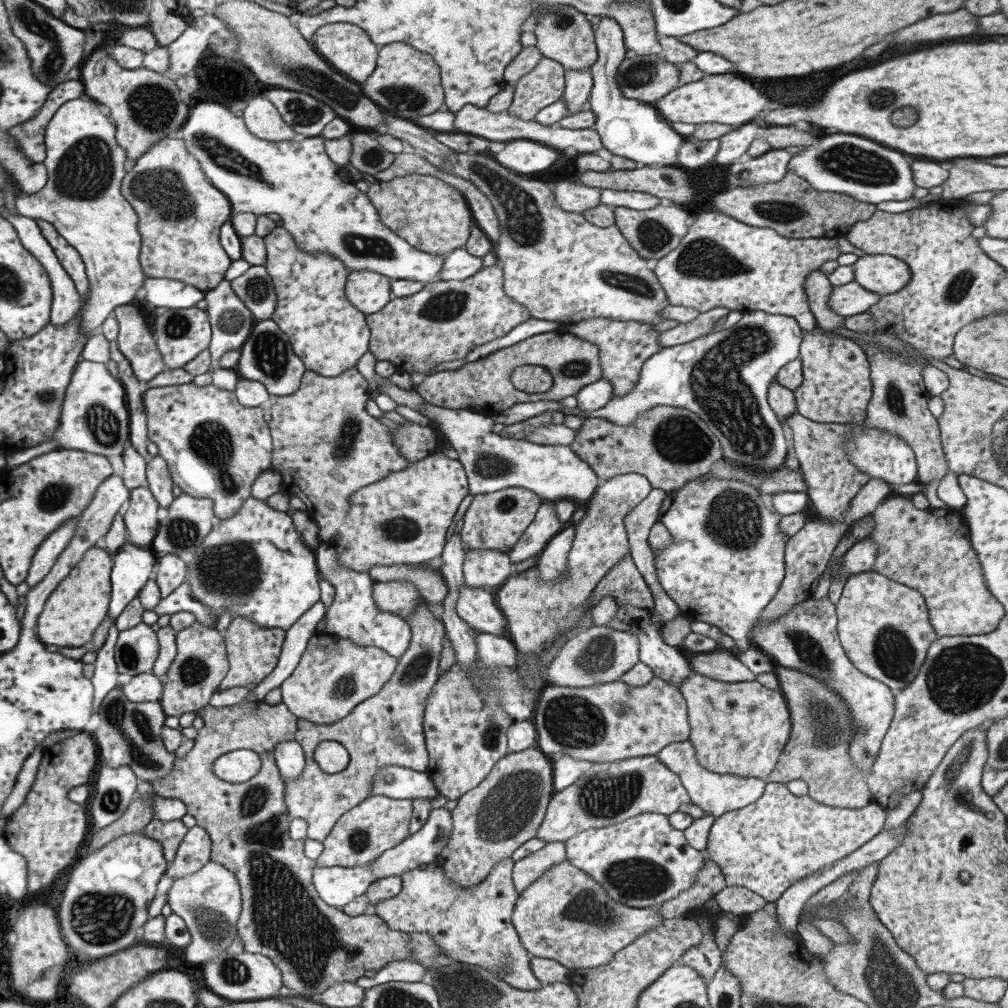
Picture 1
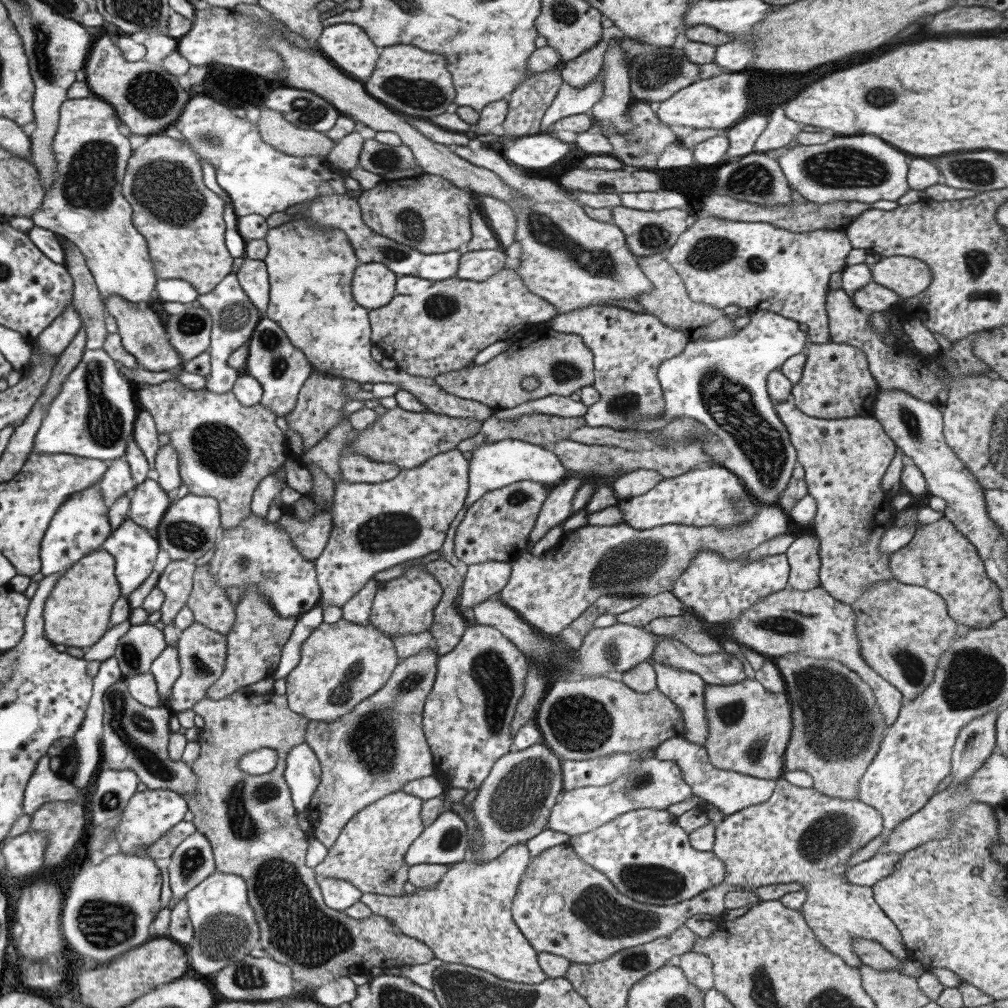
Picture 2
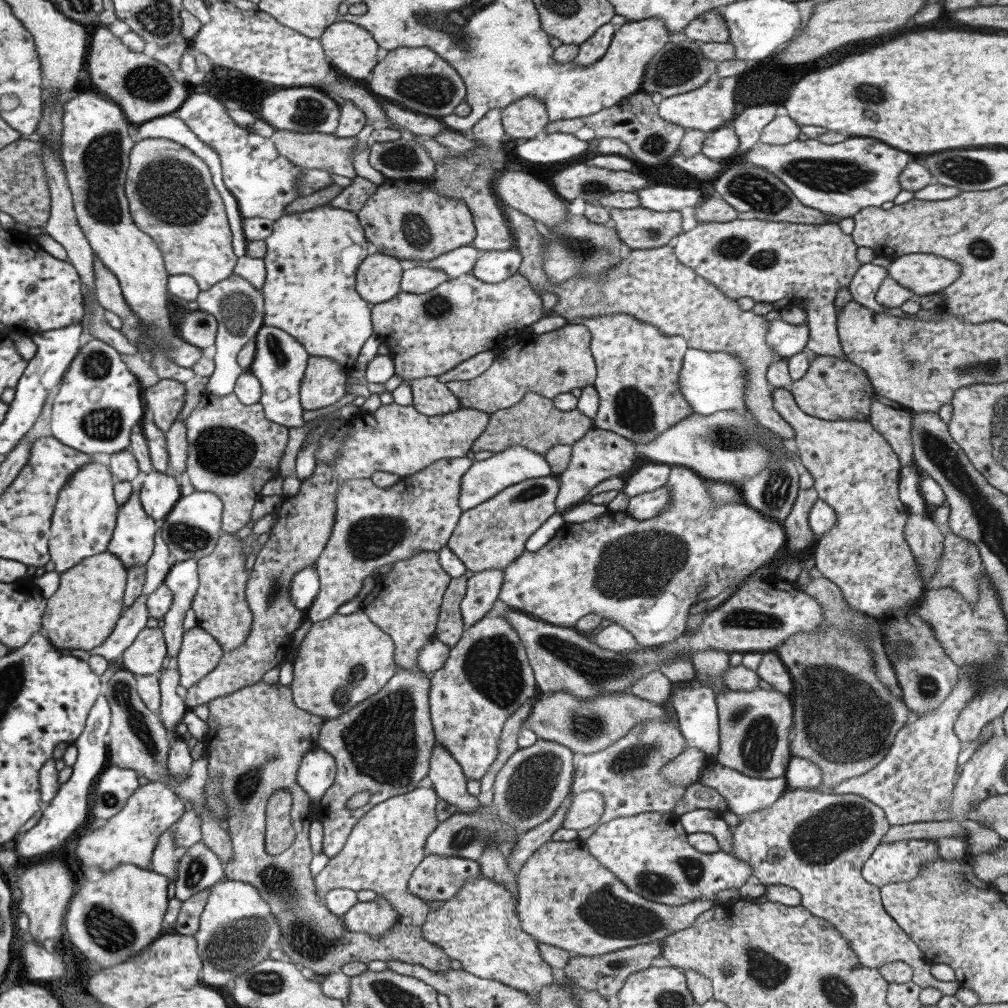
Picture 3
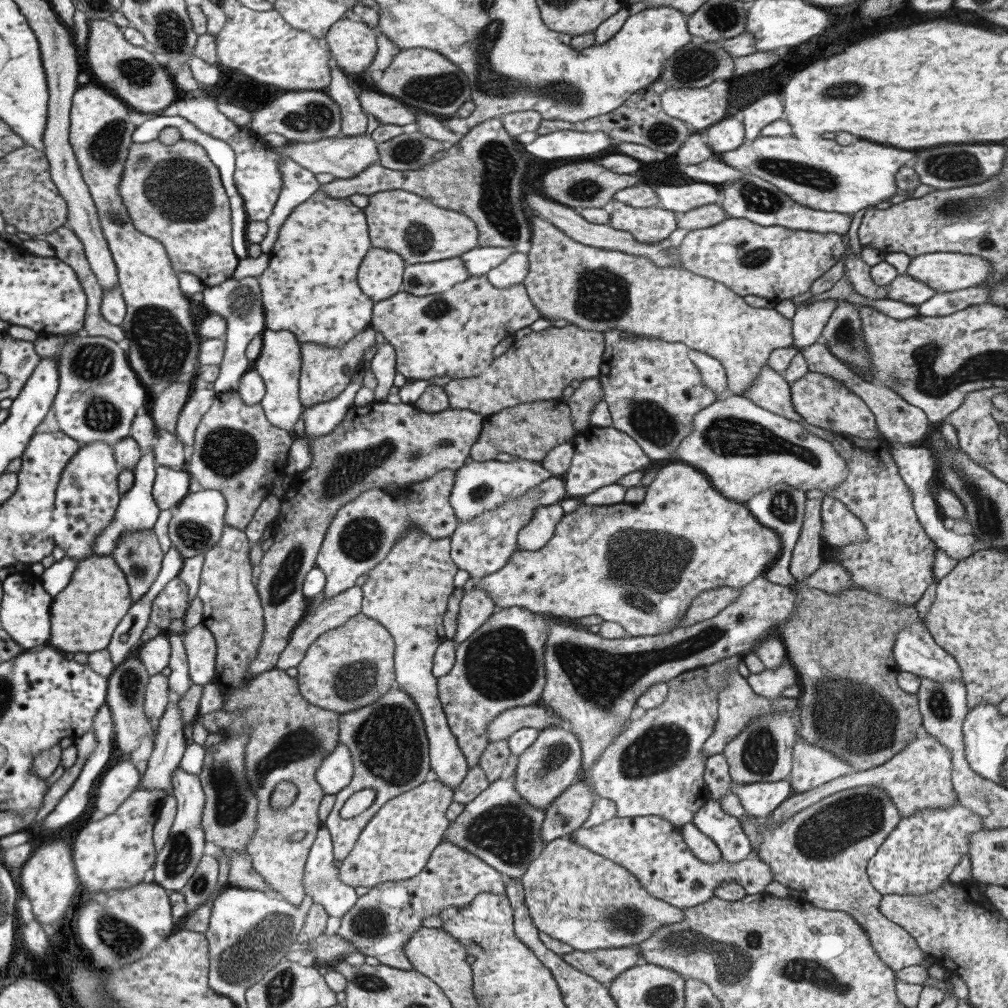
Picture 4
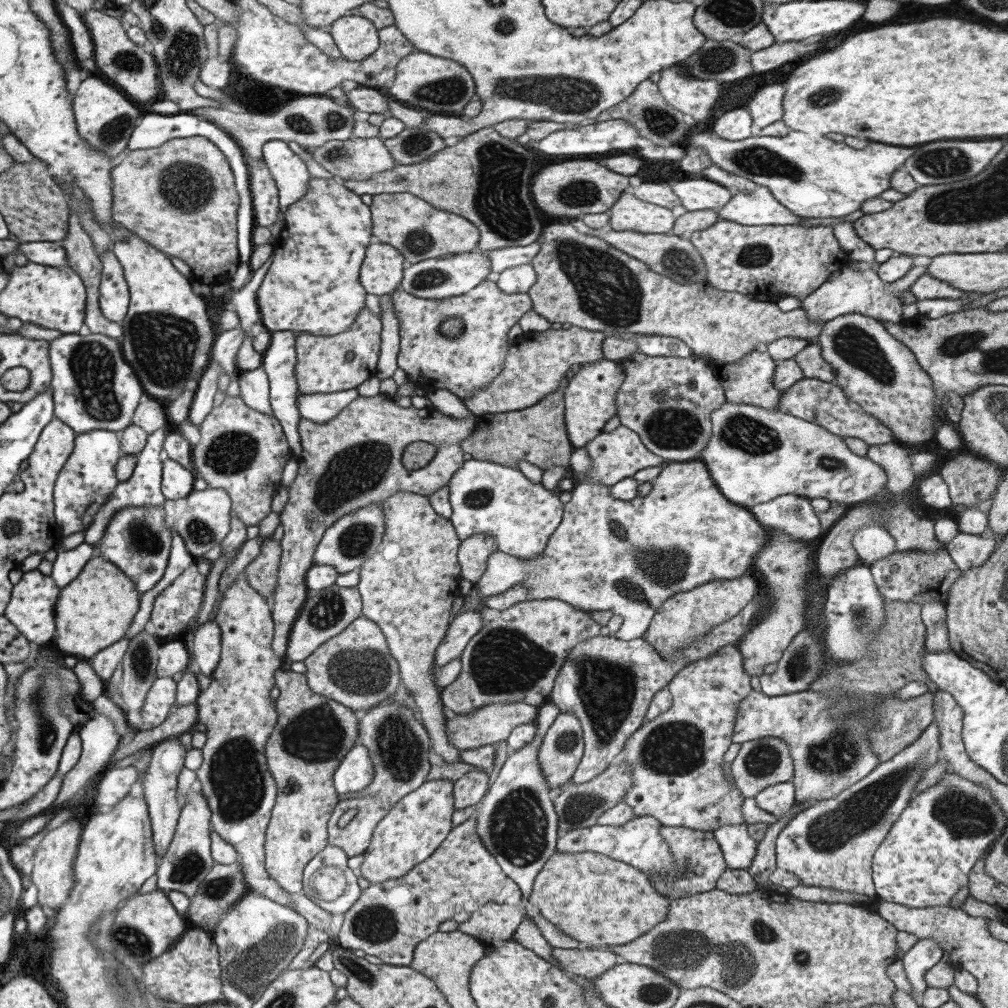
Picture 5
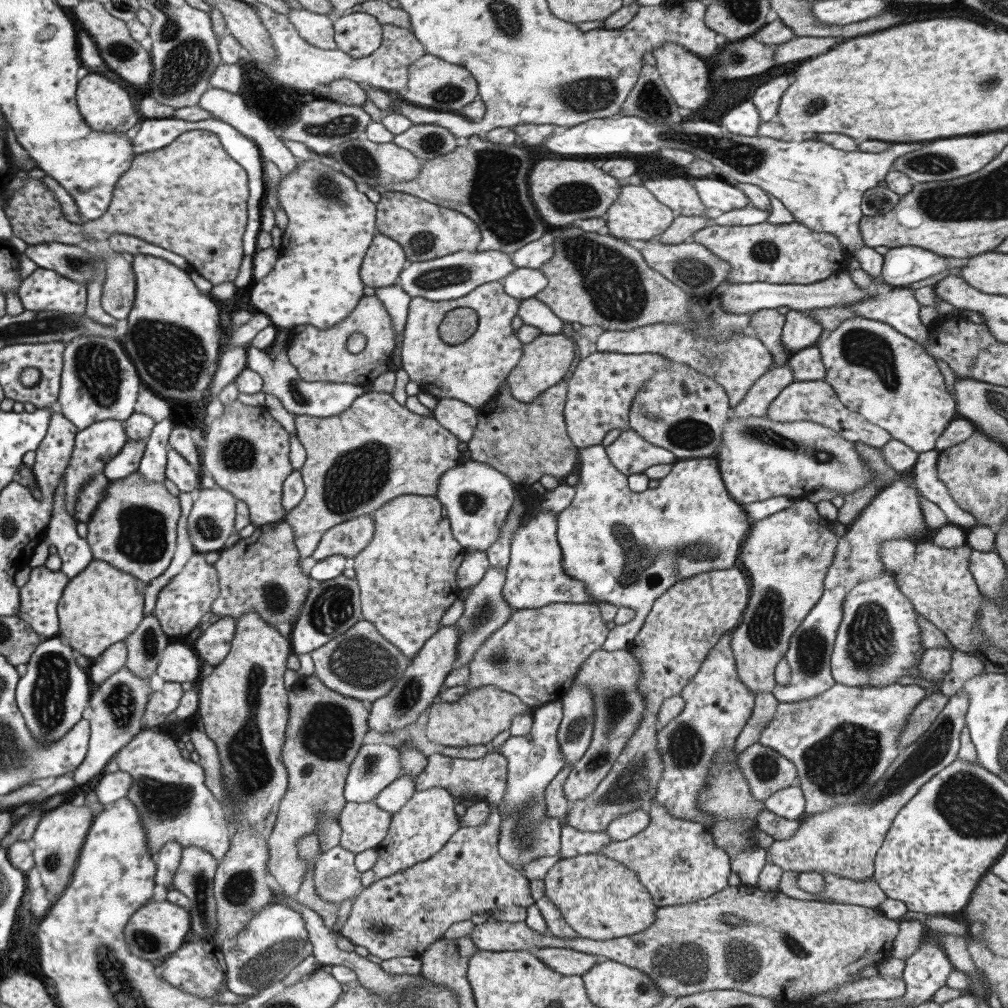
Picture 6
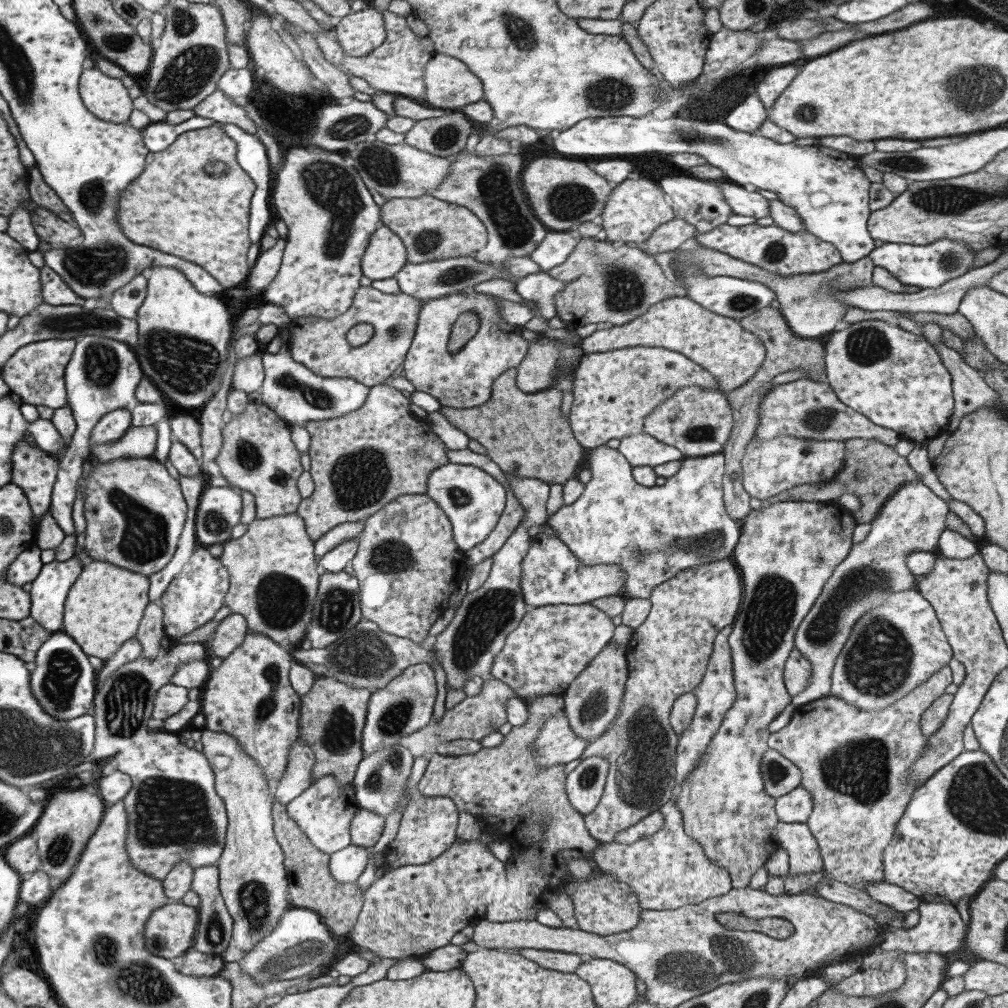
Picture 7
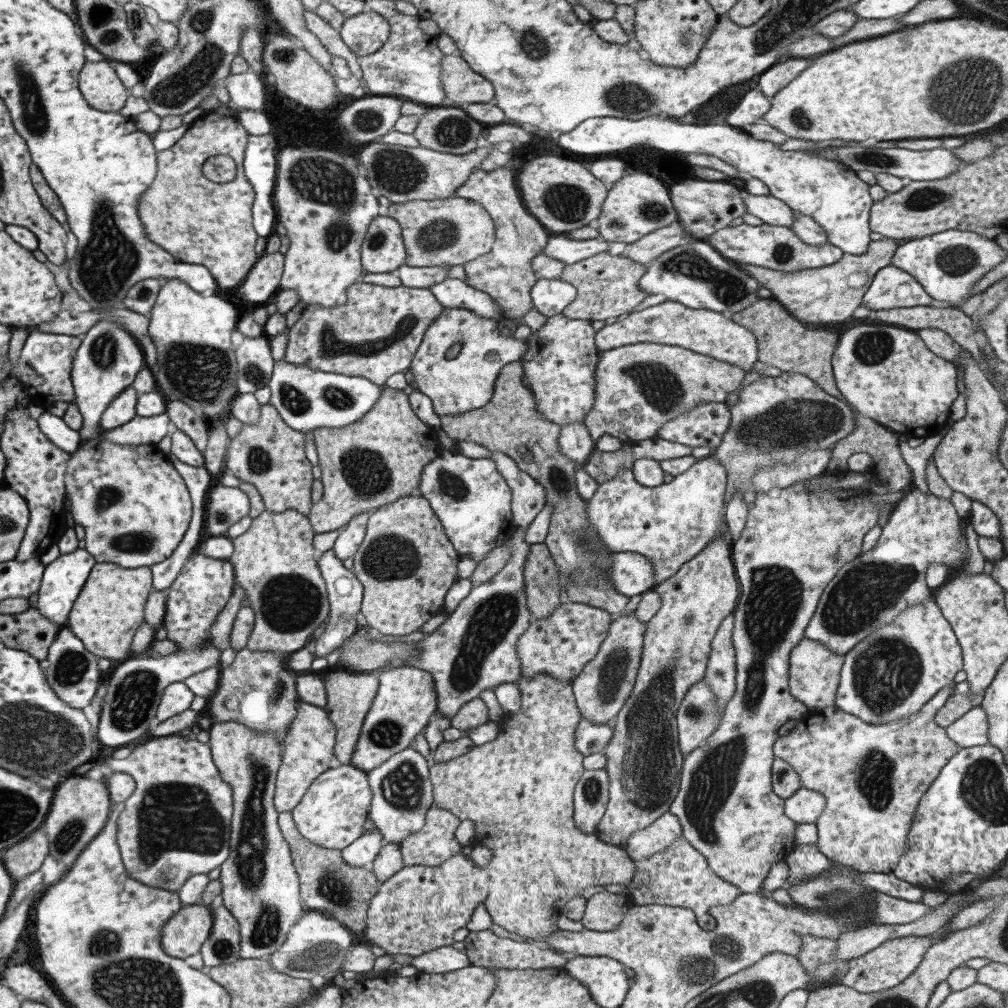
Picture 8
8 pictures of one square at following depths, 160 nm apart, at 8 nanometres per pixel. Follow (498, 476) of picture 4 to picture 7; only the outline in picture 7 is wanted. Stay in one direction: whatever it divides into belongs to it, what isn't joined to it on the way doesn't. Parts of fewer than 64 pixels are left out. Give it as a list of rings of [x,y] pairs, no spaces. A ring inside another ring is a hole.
[[[447,463],[434,468],[426,480],[426,495],[441,509],[451,525],[453,542],[461,551],[484,541],[505,507],[505,490],[487,472],[467,464]],[[539,532],[539,534],[531,535],[528,552],[521,563],[521,596],[525,604],[531,604],[531,606],[536,607],[556,604],[585,604],[599,597],[622,594],[625,579],[626,576],[622,574],[622,570],[617,565],[601,563],[586,567],[578,561],[578,558],[557,536],[553,534],[540,534]]]

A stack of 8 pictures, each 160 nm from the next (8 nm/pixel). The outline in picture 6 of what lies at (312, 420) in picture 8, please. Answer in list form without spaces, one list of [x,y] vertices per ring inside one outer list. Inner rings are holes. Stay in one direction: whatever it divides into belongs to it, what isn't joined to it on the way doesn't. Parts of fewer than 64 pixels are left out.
[[[280,329],[276,335],[274,345],[278,347],[278,355],[274,360],[268,358],[267,352],[247,346],[245,354],[245,368],[259,374],[262,378],[262,390],[270,393],[279,399],[281,406],[294,415],[314,416],[324,419],[340,412],[351,406],[357,396],[365,394],[367,387],[364,385],[354,385],[349,383],[330,383],[327,381],[305,382],[296,372],[295,368],[289,364],[287,358],[288,330]]]

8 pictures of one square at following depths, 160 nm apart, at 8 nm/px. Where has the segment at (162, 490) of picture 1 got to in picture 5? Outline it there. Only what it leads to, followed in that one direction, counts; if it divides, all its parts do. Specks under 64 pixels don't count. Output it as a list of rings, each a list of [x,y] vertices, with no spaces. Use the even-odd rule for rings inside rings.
[[[210,363],[198,380],[196,389],[189,393],[192,397],[188,412],[189,424],[198,428],[212,409],[211,401],[218,389],[217,378],[220,374],[223,374],[221,366]]]

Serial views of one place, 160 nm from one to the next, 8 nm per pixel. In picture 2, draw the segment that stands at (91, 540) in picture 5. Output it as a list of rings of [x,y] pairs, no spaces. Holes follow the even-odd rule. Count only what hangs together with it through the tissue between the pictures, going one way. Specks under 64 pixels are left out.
[[[127,516],[117,528],[110,531],[110,535],[104,540],[100,549],[112,553],[115,557],[115,573],[116,580],[120,583],[120,594],[127,597],[151,574],[159,546],[155,536],[152,537],[146,528],[139,526]]]

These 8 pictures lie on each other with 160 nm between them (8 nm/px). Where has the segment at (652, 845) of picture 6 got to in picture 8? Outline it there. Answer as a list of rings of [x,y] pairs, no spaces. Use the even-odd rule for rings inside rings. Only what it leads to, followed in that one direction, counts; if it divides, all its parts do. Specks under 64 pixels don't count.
[[[683,836],[677,837],[665,851],[656,852],[643,860],[632,860],[633,878],[625,884],[630,898],[637,906],[660,904],[688,908],[695,914],[695,922],[704,931],[715,927],[715,920],[709,916],[708,908],[729,904],[740,895],[737,887],[719,878],[706,863],[706,858],[695,851]]]

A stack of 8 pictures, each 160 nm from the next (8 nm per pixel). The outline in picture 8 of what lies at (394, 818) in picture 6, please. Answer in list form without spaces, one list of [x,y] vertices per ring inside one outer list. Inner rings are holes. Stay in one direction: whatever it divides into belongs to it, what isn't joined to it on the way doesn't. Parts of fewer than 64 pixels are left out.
[[[430,806],[425,824],[399,843],[404,866],[433,867],[460,852],[460,845],[454,838],[454,830],[459,823],[460,820],[448,810]]]

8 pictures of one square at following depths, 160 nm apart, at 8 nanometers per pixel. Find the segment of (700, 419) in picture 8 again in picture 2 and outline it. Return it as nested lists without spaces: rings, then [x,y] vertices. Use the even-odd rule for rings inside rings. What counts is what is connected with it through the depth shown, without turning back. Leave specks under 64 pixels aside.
[[[593,305],[555,315],[549,319],[549,328],[560,333],[579,335],[592,354],[592,386],[600,389],[601,396],[584,409],[585,425],[621,430],[644,416],[664,413],[657,368],[661,361],[679,355],[684,349],[689,341],[684,331],[663,325],[651,314],[636,313],[612,305]]]

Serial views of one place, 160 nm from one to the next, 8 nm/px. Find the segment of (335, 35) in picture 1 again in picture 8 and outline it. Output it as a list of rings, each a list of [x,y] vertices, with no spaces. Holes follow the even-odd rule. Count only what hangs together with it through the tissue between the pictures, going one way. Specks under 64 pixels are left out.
[[[369,8],[344,19],[338,34],[357,57],[375,52],[389,35],[388,22]]]

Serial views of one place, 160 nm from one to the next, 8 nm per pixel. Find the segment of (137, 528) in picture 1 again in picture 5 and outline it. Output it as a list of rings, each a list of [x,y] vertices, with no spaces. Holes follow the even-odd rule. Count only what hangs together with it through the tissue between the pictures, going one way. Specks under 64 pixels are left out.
[[[163,458],[160,489],[165,500],[181,502],[191,491],[194,472],[169,458]]]

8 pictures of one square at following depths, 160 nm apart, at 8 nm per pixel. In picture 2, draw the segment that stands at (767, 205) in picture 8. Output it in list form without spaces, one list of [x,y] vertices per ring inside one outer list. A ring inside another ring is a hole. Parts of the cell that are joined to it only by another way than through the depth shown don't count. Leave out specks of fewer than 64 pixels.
[[[659,189],[655,192],[624,192],[618,195],[621,199],[621,206],[638,211],[659,212],[667,208],[686,211],[688,209],[688,200],[683,194],[667,192],[665,189]]]

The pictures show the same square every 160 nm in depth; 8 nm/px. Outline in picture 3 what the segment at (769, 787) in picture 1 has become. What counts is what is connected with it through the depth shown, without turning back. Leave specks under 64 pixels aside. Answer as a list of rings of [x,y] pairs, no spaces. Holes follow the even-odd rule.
[[[786,787],[777,800],[767,808],[740,817],[740,823],[731,829],[730,854],[745,861],[752,870],[752,881],[763,885],[783,885],[797,890],[799,904],[813,916],[826,920],[835,927],[857,955],[858,962],[867,968],[877,969],[889,962],[903,962],[912,968],[912,982],[920,988],[933,987],[942,995],[954,995],[960,985],[935,980],[929,973],[929,965],[919,947],[899,928],[899,925],[884,911],[878,887],[863,880],[860,870],[883,835],[889,830],[889,821],[876,804],[862,796],[833,794],[815,789]]]

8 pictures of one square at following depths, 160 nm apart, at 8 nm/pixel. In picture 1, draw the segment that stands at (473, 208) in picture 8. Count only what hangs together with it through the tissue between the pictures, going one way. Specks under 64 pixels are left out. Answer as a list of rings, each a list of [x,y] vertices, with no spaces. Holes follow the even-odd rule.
[[[406,174],[393,180],[375,181],[369,184],[366,195],[375,207],[379,221],[420,252],[445,256],[453,250],[462,248],[468,240],[473,225],[468,204],[457,189],[436,176]]]

